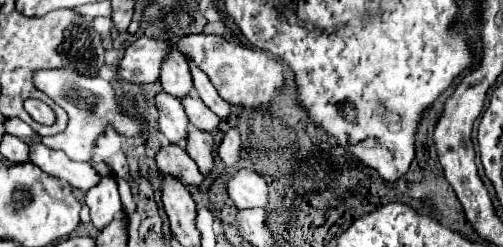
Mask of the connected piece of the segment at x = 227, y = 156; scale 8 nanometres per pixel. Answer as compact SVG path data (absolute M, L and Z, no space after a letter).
M231 127L225 137L221 139L219 147L217 147L217 155L221 155L223 163L233 167L239 159L239 131L235 127Z

